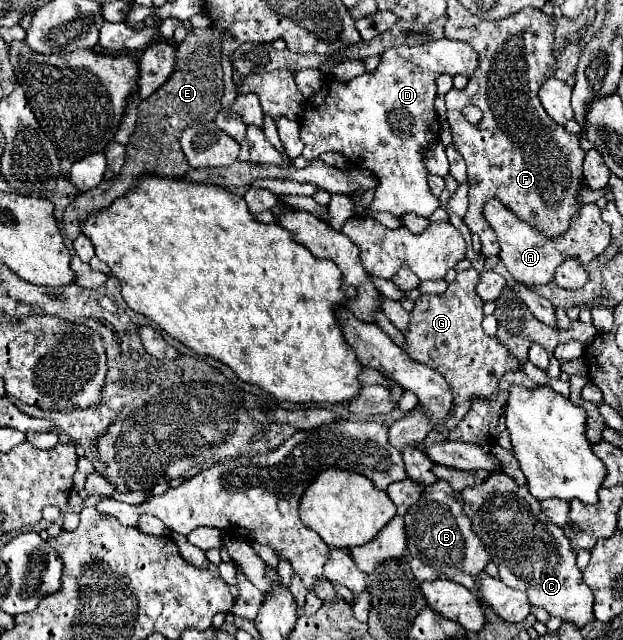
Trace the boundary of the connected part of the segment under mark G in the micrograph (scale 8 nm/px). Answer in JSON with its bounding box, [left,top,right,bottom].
[390,268,518,450]

